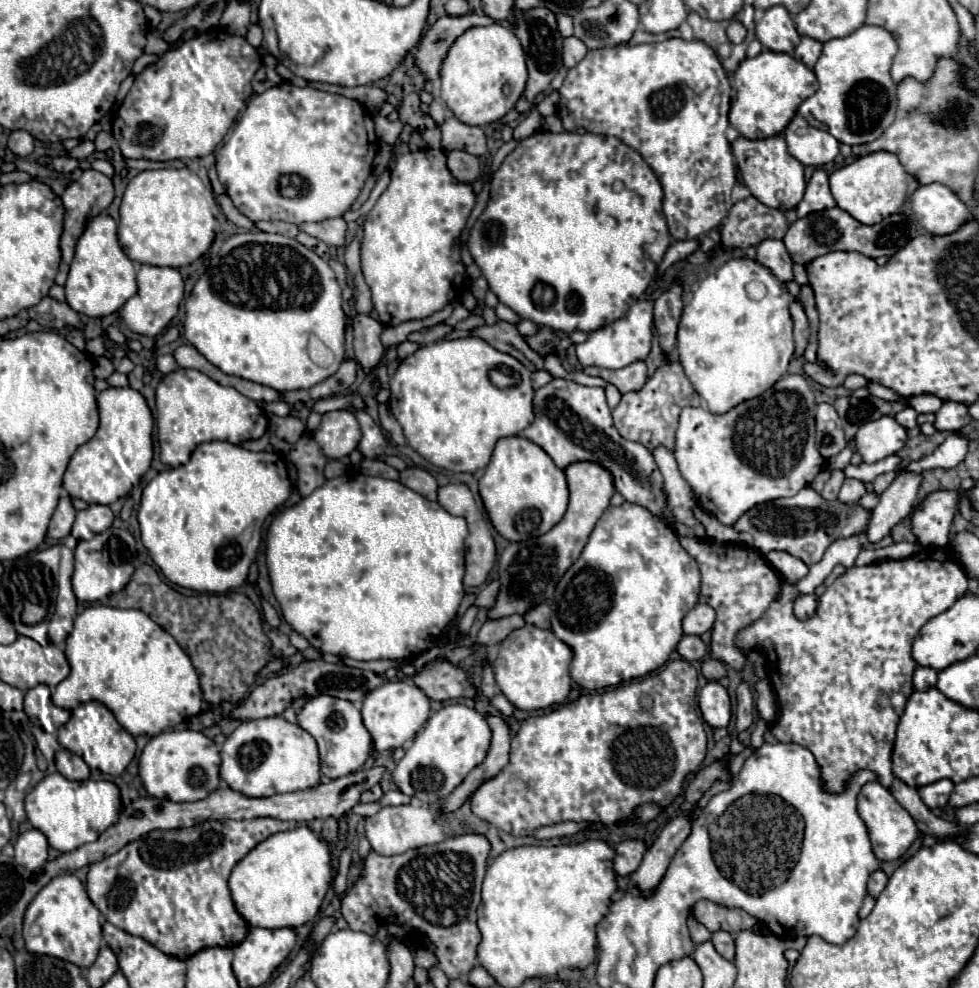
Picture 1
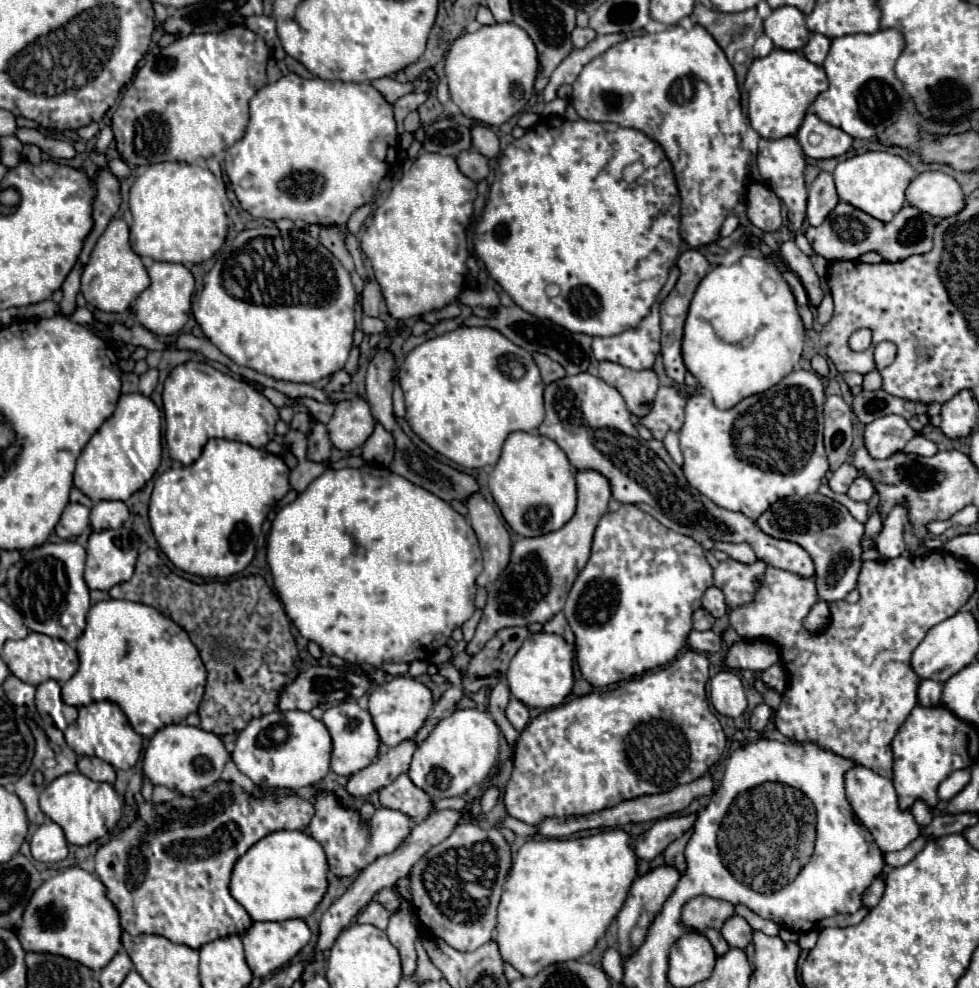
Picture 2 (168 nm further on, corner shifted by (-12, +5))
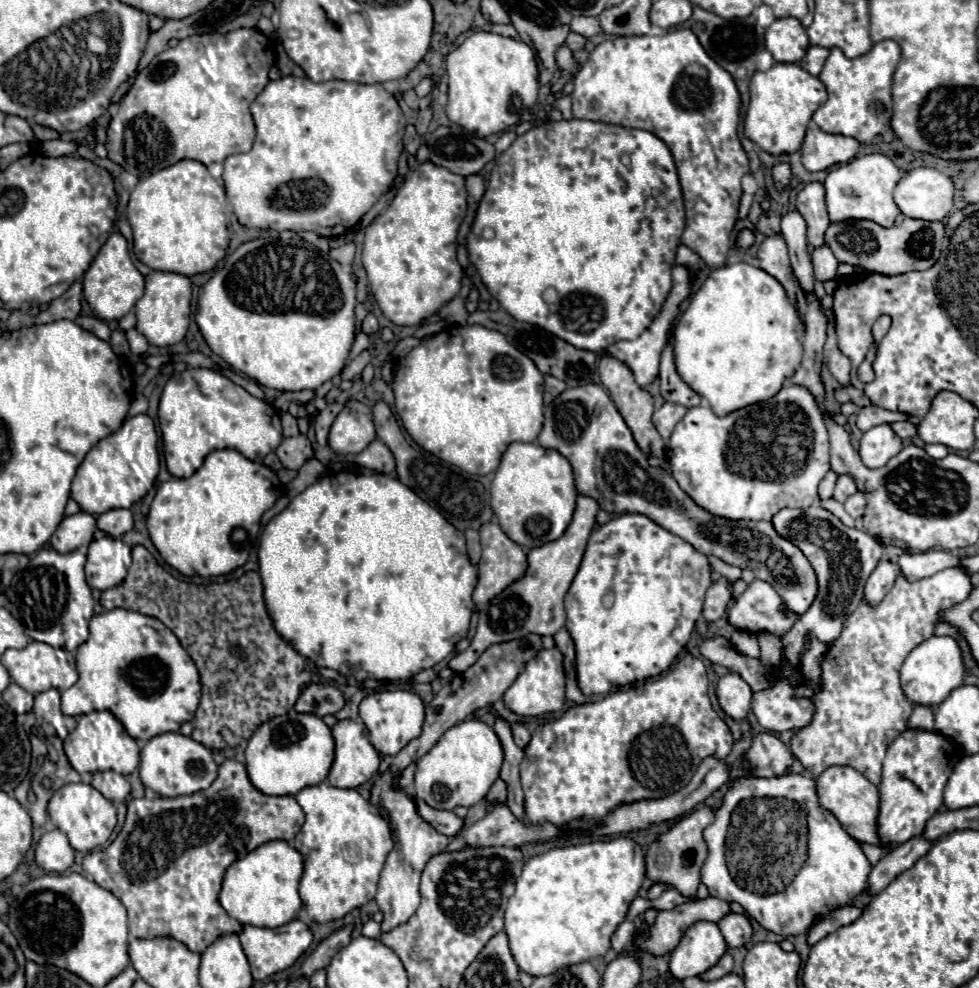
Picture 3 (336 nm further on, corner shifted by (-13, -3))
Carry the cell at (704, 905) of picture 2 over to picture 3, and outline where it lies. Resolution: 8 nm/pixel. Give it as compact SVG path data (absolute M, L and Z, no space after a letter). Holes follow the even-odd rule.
M706 897L706 899L698 899L698 901L688 901L688 903L682 903L670 911L660 911L656 915L656 921L652 925L644 925L644 915L638 915L634 919L634 937L632 937L632 945L638 949L638 951L644 951L644 953L650 953L654 957L662 957L662 955L668 955L674 951L674 947L680 943L680 937L682 933L694 925L696 921L714 921L718 923L726 913L730 913L730 905L726 901L720 901L718 897Z

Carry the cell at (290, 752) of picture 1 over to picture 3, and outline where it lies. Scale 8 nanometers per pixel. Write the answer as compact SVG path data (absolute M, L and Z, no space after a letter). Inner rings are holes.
M288 713L260 725L246 747L250 781L264 795L296 795L304 787L326 781L334 761L334 737L330 727L310 713Z

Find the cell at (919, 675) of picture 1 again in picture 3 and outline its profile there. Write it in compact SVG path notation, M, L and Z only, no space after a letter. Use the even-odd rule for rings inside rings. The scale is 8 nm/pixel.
M916 705L910 719L908 719L908 727L910 729L924 729L924 731L932 731L934 727L934 715L930 707L924 705Z

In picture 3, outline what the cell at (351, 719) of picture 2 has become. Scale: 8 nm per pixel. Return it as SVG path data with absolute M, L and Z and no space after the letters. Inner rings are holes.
M338 721L332 727L336 741L336 757L328 773L328 781L334 787L356 789L370 781L378 771L380 755L368 741L368 731L364 723Z

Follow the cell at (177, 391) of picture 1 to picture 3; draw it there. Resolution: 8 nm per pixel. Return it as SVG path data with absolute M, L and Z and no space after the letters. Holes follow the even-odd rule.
M186 369L168 379L160 397L158 423L166 467L174 477L190 477L204 457L216 449L234 449L250 461L260 463L282 441L276 409L210 369Z

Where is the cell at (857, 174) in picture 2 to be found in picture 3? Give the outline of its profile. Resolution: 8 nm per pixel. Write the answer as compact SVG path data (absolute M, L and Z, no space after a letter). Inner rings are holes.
M882 153L856 157L850 163L832 167L822 183L826 189L826 209L830 221L838 223L846 219L870 219L882 227L892 227L896 215L900 213L892 199L892 191L900 177L902 171Z

